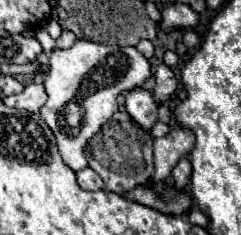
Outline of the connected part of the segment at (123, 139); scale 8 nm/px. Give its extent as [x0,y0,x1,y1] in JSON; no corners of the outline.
[87,111,153,193]

